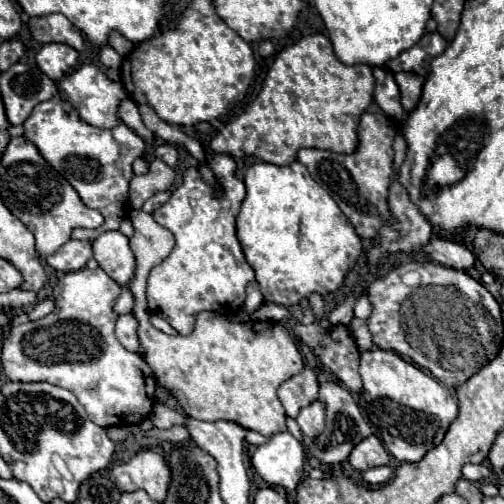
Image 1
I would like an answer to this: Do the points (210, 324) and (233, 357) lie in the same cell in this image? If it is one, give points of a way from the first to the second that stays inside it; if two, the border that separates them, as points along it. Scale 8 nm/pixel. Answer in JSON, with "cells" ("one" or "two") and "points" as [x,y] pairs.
{"cells":"one","points":[[232,353]]}

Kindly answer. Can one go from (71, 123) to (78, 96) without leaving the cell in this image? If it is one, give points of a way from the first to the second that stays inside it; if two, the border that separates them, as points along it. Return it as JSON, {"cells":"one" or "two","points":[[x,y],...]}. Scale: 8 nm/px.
{"cells":"two","points":[[59,92],[64,93],[72,107],[76,108],[80,117],[94,127],[99,127],[103,130],[115,130],[123,122]]}

